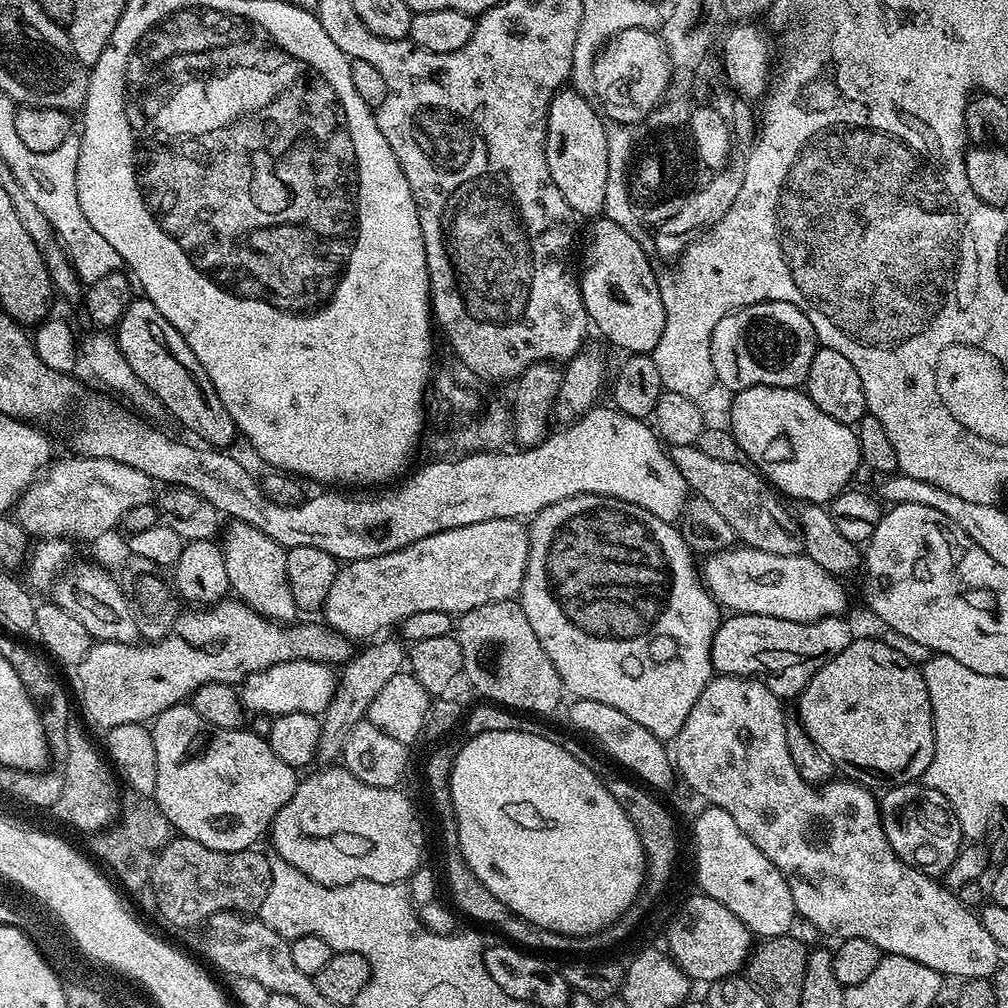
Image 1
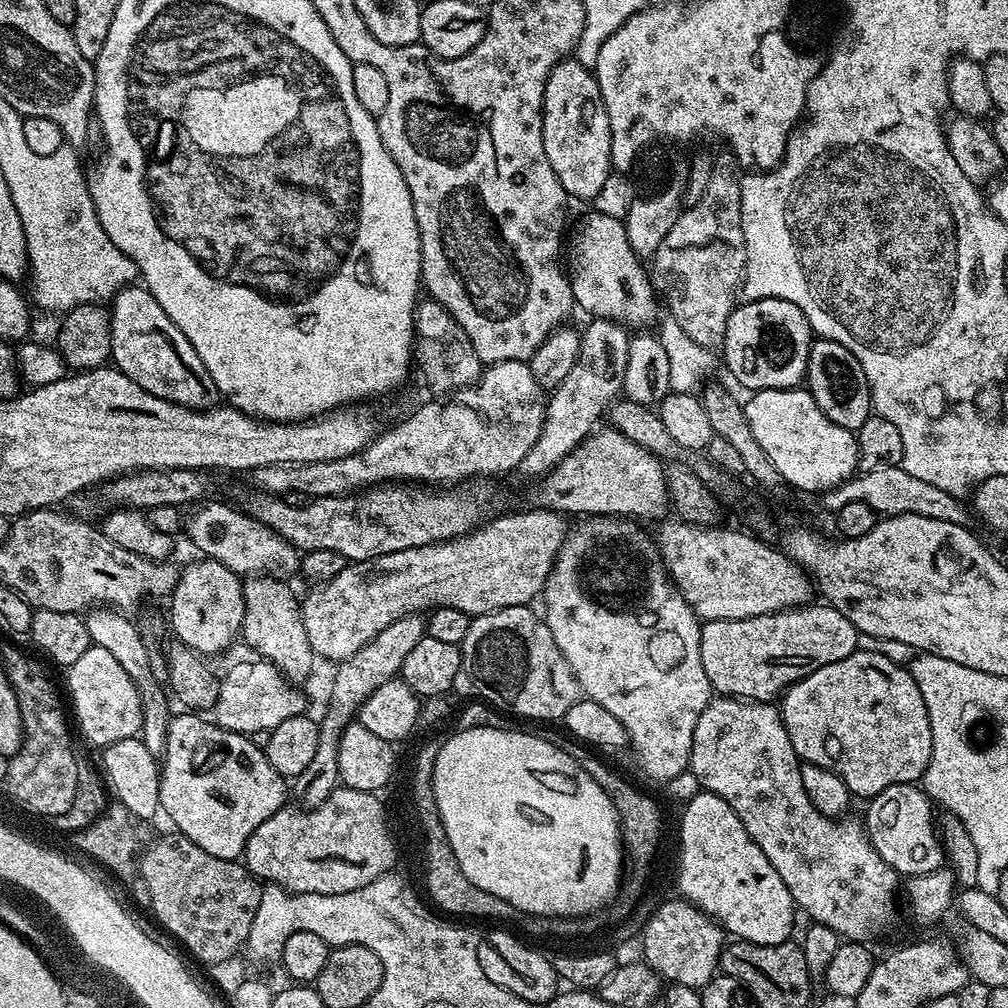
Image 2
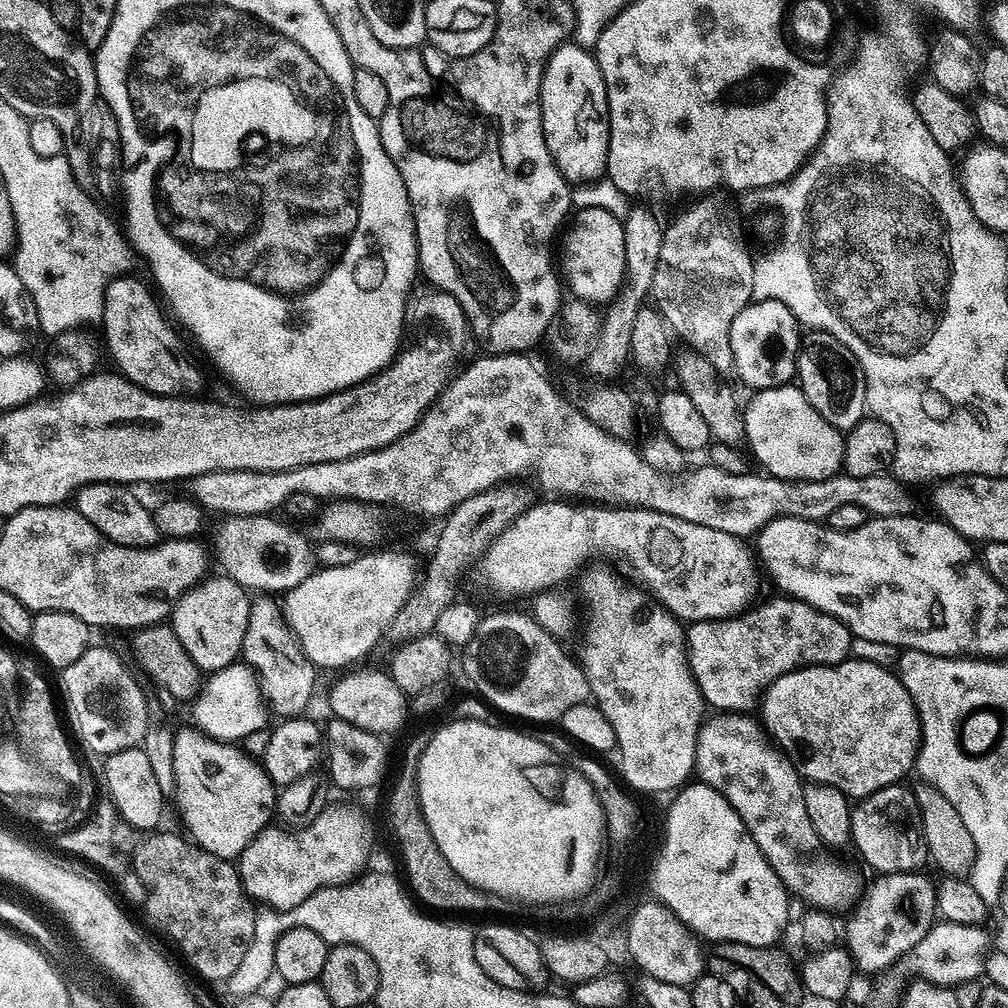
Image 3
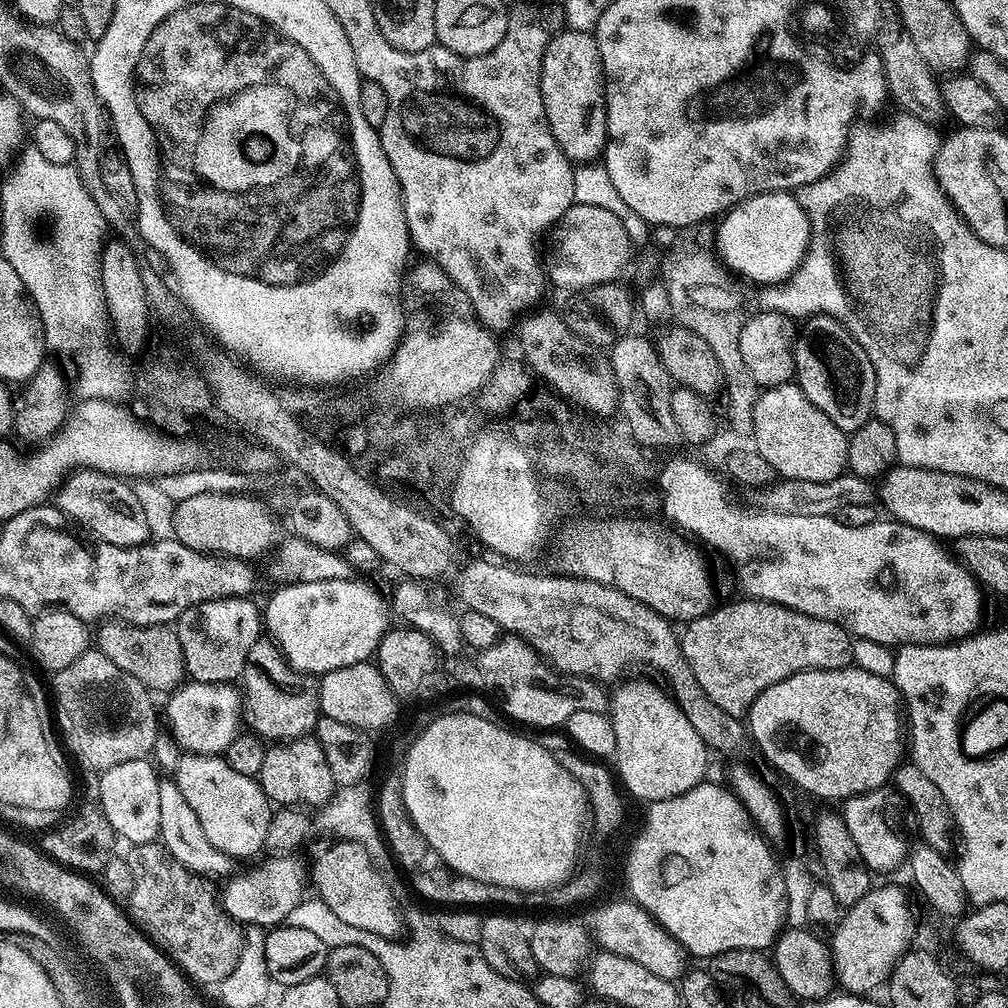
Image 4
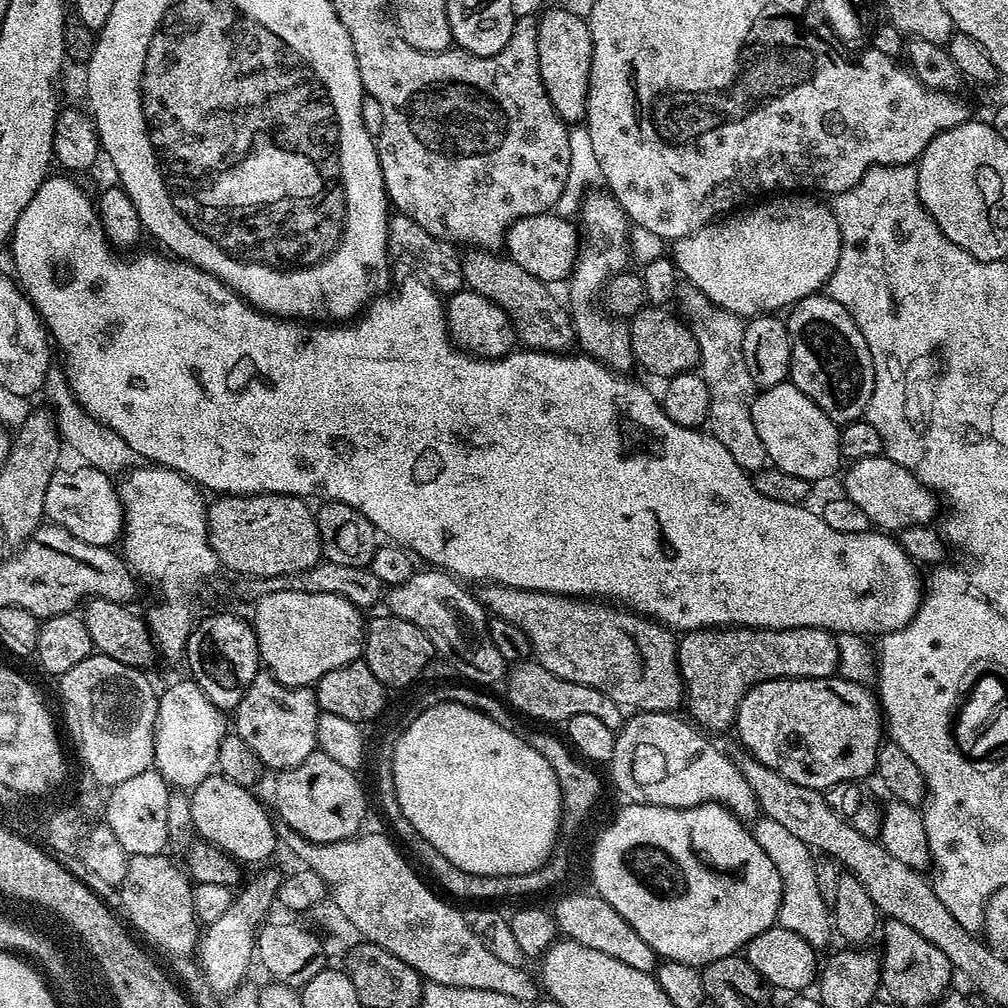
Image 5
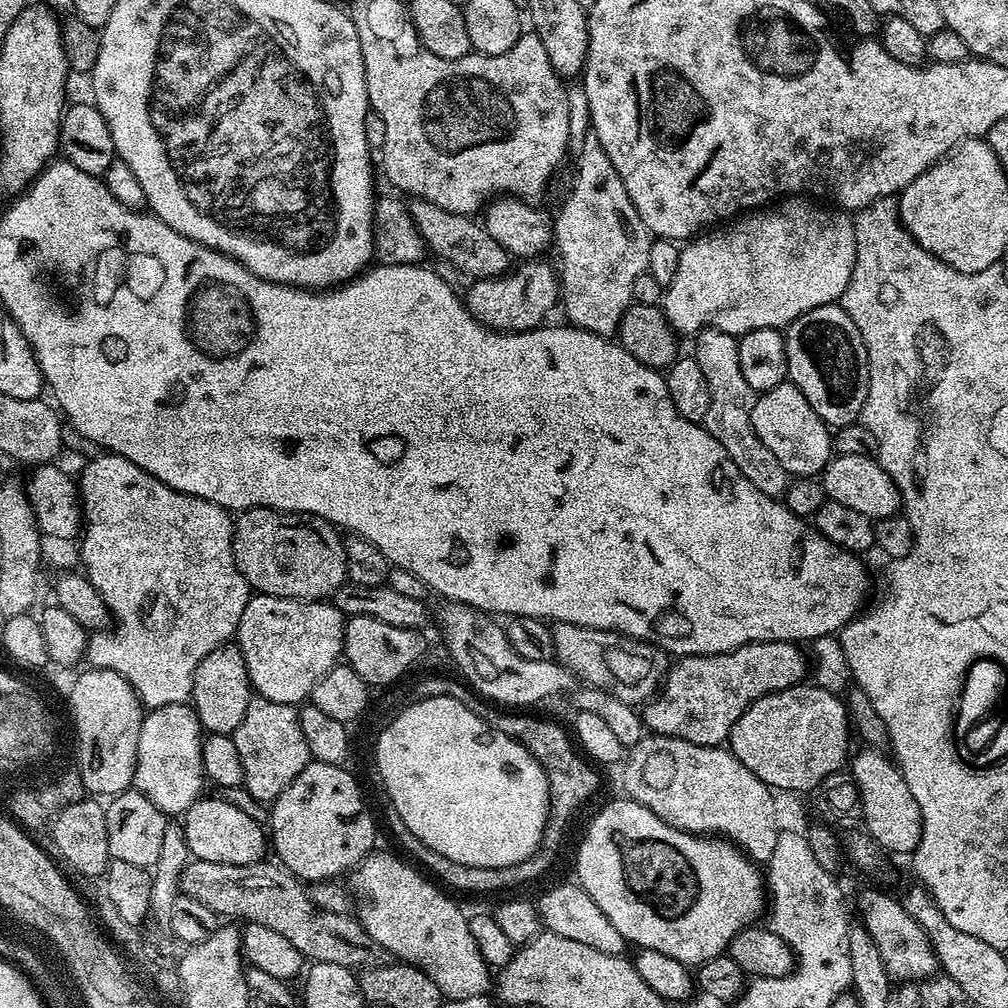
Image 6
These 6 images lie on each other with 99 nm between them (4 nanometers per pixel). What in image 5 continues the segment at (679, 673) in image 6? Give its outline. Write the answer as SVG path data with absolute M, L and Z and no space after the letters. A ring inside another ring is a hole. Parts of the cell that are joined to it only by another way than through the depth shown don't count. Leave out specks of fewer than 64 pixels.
M702 628L679 637L676 661L680 663L687 707L692 707L693 714L701 720L699 723L705 729L731 729L742 698L763 680L805 680L837 675L839 646L837 637L825 628Z

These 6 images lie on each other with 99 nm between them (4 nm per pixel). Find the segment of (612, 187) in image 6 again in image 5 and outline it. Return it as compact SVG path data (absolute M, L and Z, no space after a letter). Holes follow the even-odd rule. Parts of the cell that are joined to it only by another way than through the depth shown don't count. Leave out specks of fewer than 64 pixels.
M596 195L585 196L578 213L582 236L586 243L580 249L576 266L572 269L571 277L566 284L569 300L567 303L570 305L572 325L576 331L579 347L584 347L581 349L587 355L596 357L601 364L610 369L628 370L628 367L633 367L634 364L628 324L623 319L609 314L601 305L600 309L595 300L599 292L601 295L605 291L606 285L615 273L625 271L629 267L630 221L616 200L607 195L604 195L605 197Z

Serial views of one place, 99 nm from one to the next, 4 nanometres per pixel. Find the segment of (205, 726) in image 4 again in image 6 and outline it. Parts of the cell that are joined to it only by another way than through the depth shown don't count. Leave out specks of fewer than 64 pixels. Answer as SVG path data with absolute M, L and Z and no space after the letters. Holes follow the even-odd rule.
M187 703L151 709L144 717L138 738L135 791L150 798L160 812L172 818L179 817L195 800L201 799L203 792L200 791L206 785L203 749L200 719Z

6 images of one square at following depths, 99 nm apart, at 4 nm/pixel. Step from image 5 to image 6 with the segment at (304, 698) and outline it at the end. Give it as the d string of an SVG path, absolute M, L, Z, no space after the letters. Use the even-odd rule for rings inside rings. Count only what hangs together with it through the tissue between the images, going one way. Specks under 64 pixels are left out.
M253 695L246 706L242 722L231 735L234 746L238 746L238 758L242 758L243 786L264 805L271 805L302 774L310 762L306 738L302 738L300 713L293 705L270 702Z

